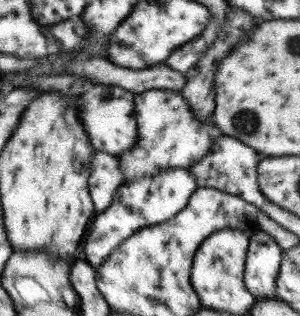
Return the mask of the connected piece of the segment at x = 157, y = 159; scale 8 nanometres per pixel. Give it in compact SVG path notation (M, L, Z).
M154 88L135 95L134 111L138 142L134 148L118 156L120 170L124 173L124 184L166 169L189 168L212 150L216 138L225 136L216 123L212 122L213 115L208 117L207 122L199 122L181 91L171 88Z

